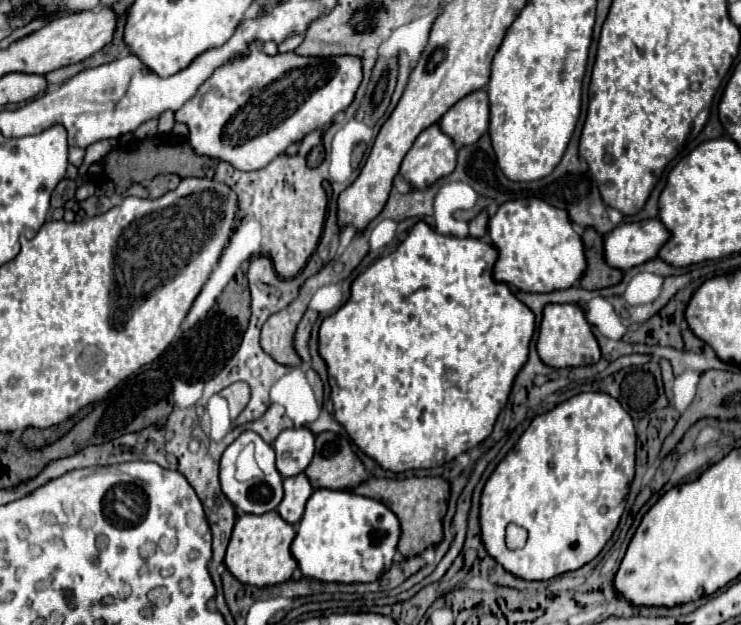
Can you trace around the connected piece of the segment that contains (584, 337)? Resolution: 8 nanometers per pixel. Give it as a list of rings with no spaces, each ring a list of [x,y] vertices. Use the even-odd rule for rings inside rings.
[[[548,304],[544,308],[544,318],[540,324],[540,336],[536,348],[540,360],[552,368],[592,366],[600,360],[600,346],[592,332],[592,326],[588,324],[586,314],[574,304]]]

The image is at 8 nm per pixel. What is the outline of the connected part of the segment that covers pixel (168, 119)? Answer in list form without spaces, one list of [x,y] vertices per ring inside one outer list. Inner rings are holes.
[[[165,111],[159,118],[158,118],[158,130],[162,133],[169,133],[172,128],[174,127],[175,119],[174,119],[174,112],[173,111]]]

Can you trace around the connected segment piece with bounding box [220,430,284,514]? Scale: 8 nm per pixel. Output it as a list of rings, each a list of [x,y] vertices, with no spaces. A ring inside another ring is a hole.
[[[242,432],[228,448],[226,448],[226,452],[222,454],[222,460],[220,460],[220,484],[222,484],[222,492],[228,496],[228,500],[236,506],[236,508],[240,508],[240,510],[244,510],[244,512],[248,512],[248,514],[266,514],[266,512],[272,512],[272,510],[276,510],[278,508],[278,504],[282,502],[282,498],[284,498],[284,488],[282,488],[282,476],[280,476],[280,472],[276,470],[276,464],[274,464],[274,456],[272,456],[274,452],[272,452],[272,448],[256,434],[256,432]],[[250,442],[254,442],[256,444],[256,448],[260,448],[260,456],[262,458],[258,458],[258,466],[260,466],[260,470],[264,472],[264,482],[262,484],[256,484],[256,482],[246,482],[246,484],[240,484],[238,480],[236,480],[236,460],[238,460],[238,454],[240,454],[240,450],[246,446],[246,444],[250,444]]]

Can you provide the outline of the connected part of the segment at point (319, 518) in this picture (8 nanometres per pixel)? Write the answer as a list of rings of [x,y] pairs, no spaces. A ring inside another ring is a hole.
[[[314,490],[306,504],[306,512],[296,528],[296,538],[292,542],[292,556],[298,562],[298,568],[306,578],[316,578],[320,582],[342,582],[342,584],[354,584],[354,582],[374,582],[374,578],[382,576],[386,570],[390,570],[398,540],[400,540],[400,520],[396,514],[384,506],[382,502],[366,496],[358,496],[354,492],[346,490]]]

